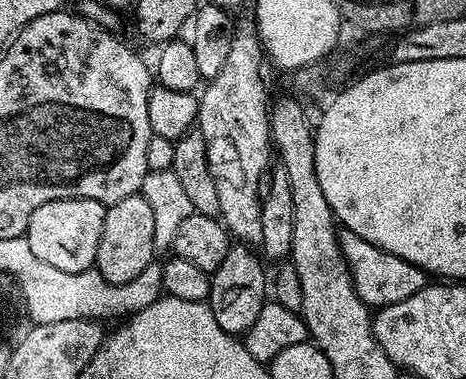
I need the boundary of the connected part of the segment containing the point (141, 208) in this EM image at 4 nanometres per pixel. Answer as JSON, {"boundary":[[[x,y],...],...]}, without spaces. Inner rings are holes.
{"boundary":[[[138,194],[128,196],[108,205],[103,218],[103,234],[99,234],[99,250],[95,270],[112,284],[126,284],[155,260],[155,219],[154,211],[147,198]]]}

